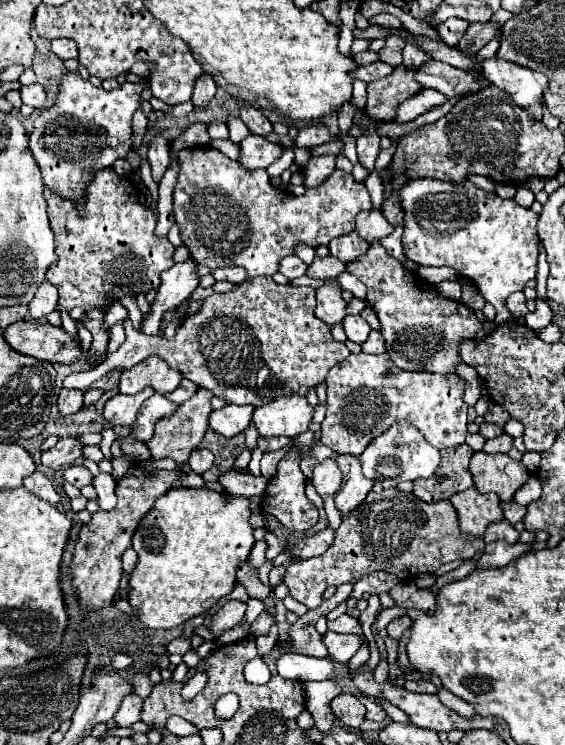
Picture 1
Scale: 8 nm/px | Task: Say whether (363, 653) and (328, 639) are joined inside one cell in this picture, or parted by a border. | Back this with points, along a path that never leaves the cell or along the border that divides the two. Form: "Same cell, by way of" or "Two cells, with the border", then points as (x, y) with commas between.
Two cells, with the border (346, 667), (348, 665), (348, 661), (357, 653), (357, 650), (366, 645), (366, 643)

